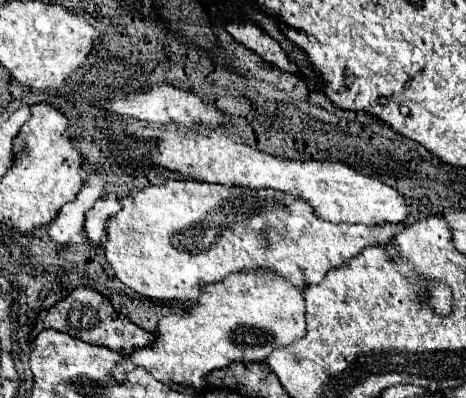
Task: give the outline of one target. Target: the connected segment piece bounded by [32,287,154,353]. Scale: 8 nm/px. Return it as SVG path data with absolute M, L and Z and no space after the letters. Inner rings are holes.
M78 287L54 307L40 311L36 317L36 325L32 329L32 337L36 337L42 329L56 329L80 341L86 341L92 345L104 345L118 353L132 353L134 349L142 345L150 345L154 341L154 335L150 331L144 331L138 325L130 323L126 317L114 311L114 307L110 305L106 297L102 297L98 291L88 289L88 287Z

